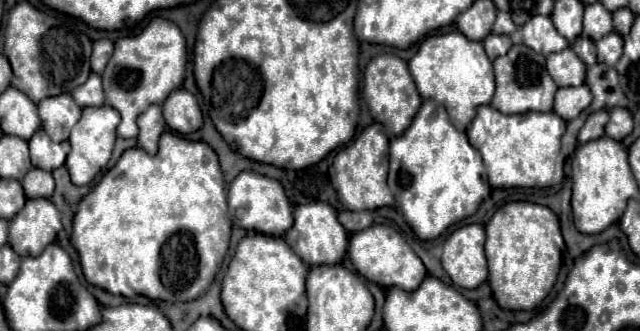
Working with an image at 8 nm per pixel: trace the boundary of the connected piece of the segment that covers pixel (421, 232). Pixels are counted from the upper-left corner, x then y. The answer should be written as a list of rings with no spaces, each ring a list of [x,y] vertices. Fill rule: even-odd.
[[[427,99],[405,131],[390,142],[389,189],[407,225],[419,239],[429,241],[439,237],[447,227],[471,217],[492,188],[480,152],[447,119],[443,105]]]

